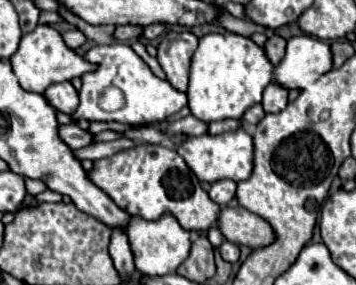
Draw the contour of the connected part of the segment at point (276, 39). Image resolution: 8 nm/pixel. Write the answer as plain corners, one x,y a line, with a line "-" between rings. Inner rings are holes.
271,30
267,32
267,44
265,44
265,54
267,54
267,58
271,60
271,64
273,66
277,66
281,60
283,60
283,50
285,50
285,40
281,38
281,36
277,36
277,34
273,34

